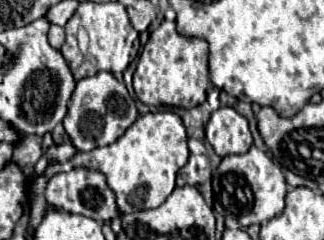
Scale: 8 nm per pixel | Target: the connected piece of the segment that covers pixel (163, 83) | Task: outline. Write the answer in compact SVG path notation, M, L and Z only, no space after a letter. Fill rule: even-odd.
M163 21L149 37L147 45L143 47L143 53L139 57L137 69L133 73L133 89L141 103L145 105L169 105L169 107L183 107L193 109L195 105L203 103L207 98L207 92L211 87L208 68L208 43L199 37L183 37L177 33L173 21Z

